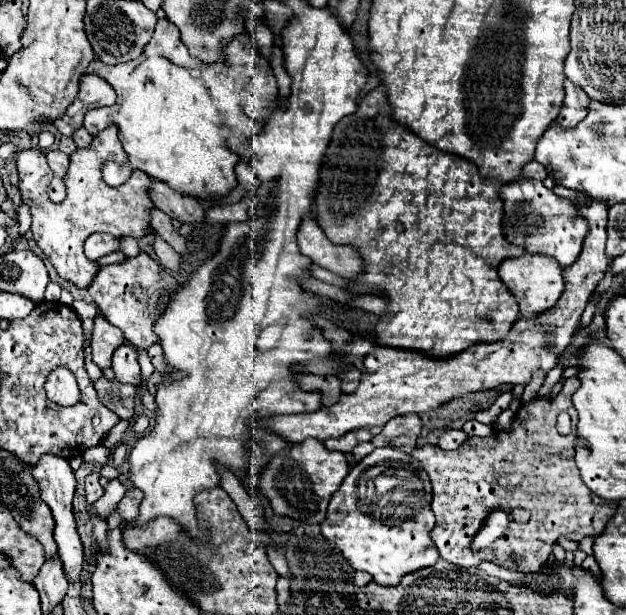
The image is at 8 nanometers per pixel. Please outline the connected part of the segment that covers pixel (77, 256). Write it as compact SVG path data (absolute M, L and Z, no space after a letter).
M114 125L106 127L106 131L96 135L90 147L78 149L76 153L82 155L76 155L72 167L68 167L68 173L62 179L66 185L66 199L62 203L52 203L48 197L48 185L52 183L52 169L46 163L46 151L42 149L20 151L16 167L20 173L18 189L22 193L22 201L32 211L30 231L34 233L34 241L50 259L60 277L84 287L90 285L92 277L98 271L98 265L94 261L88 261L82 251L86 237L92 233L144 237L148 227L146 211L152 207L152 201L148 199L146 193L150 187L150 177L144 171L136 169L132 177L120 187L110 187L102 181L102 167L108 159L112 159L106 153L124 153Z

